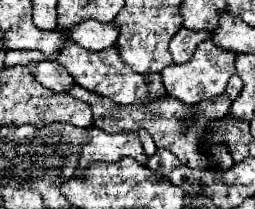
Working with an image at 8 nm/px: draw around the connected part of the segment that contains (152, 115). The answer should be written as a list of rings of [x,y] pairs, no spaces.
[[[74,86],[70,90],[70,94],[82,102],[86,102],[88,106],[92,106],[92,116],[94,116],[94,126],[108,132],[108,134],[116,134],[116,132],[138,132],[138,130],[146,130],[152,134],[154,142],[158,148],[168,148],[172,154],[176,154],[180,158],[182,164],[190,166],[190,168],[206,168],[208,160],[198,152],[196,146],[196,130],[188,130],[188,134],[184,134],[184,130],[180,130],[180,118],[184,114],[188,114],[188,110],[192,110],[192,106],[184,106],[182,102],[176,102],[176,98],[166,96],[164,102],[136,102],[132,106],[116,106],[116,102],[112,102],[110,98],[92,94],[90,90],[84,90],[82,86]]]

